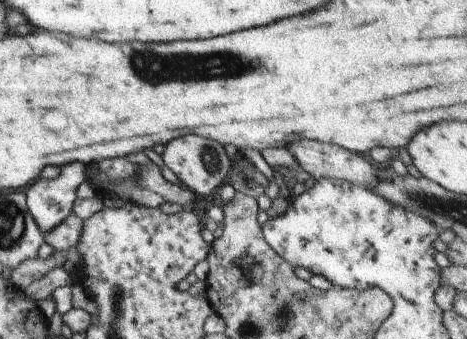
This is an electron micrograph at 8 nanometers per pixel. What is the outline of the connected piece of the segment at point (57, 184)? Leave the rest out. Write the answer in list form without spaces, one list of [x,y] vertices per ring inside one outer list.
[[[68,163],[52,178],[41,177],[26,189],[25,205],[40,231],[48,233],[71,214],[78,185],[85,179],[80,163]]]

